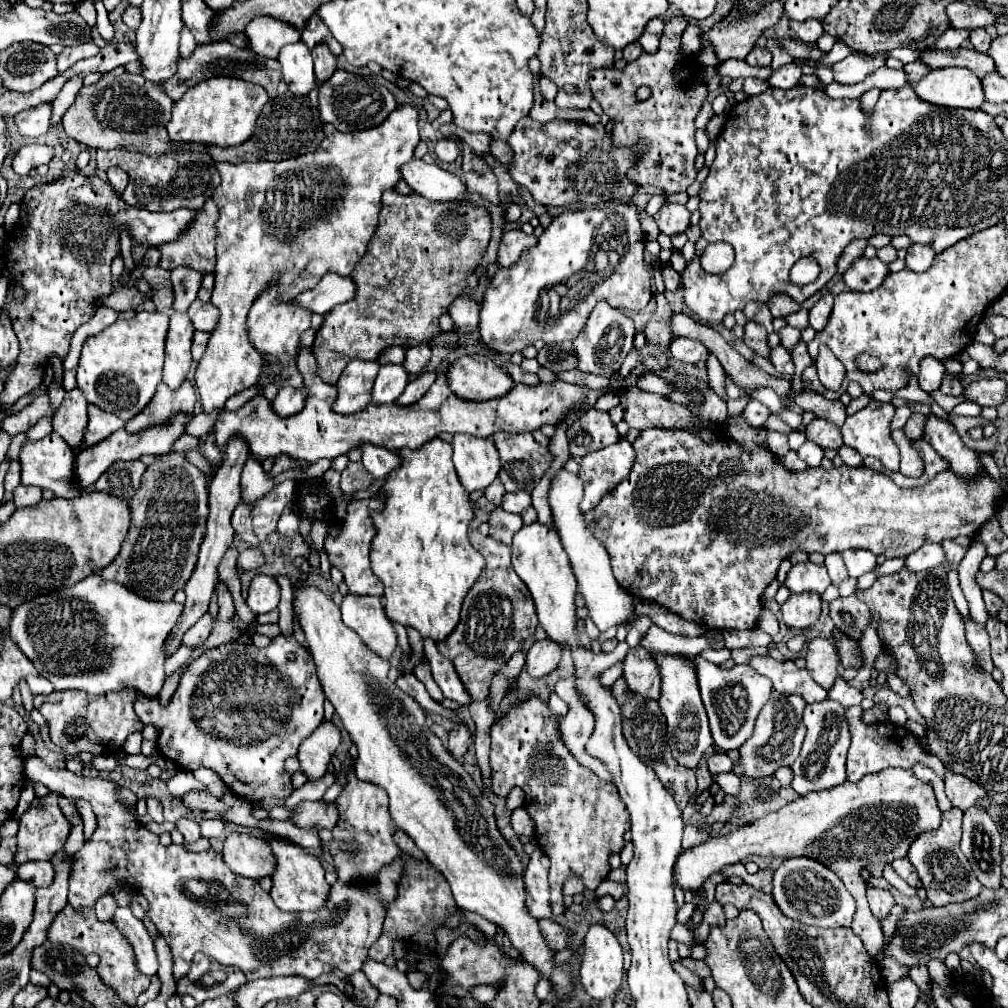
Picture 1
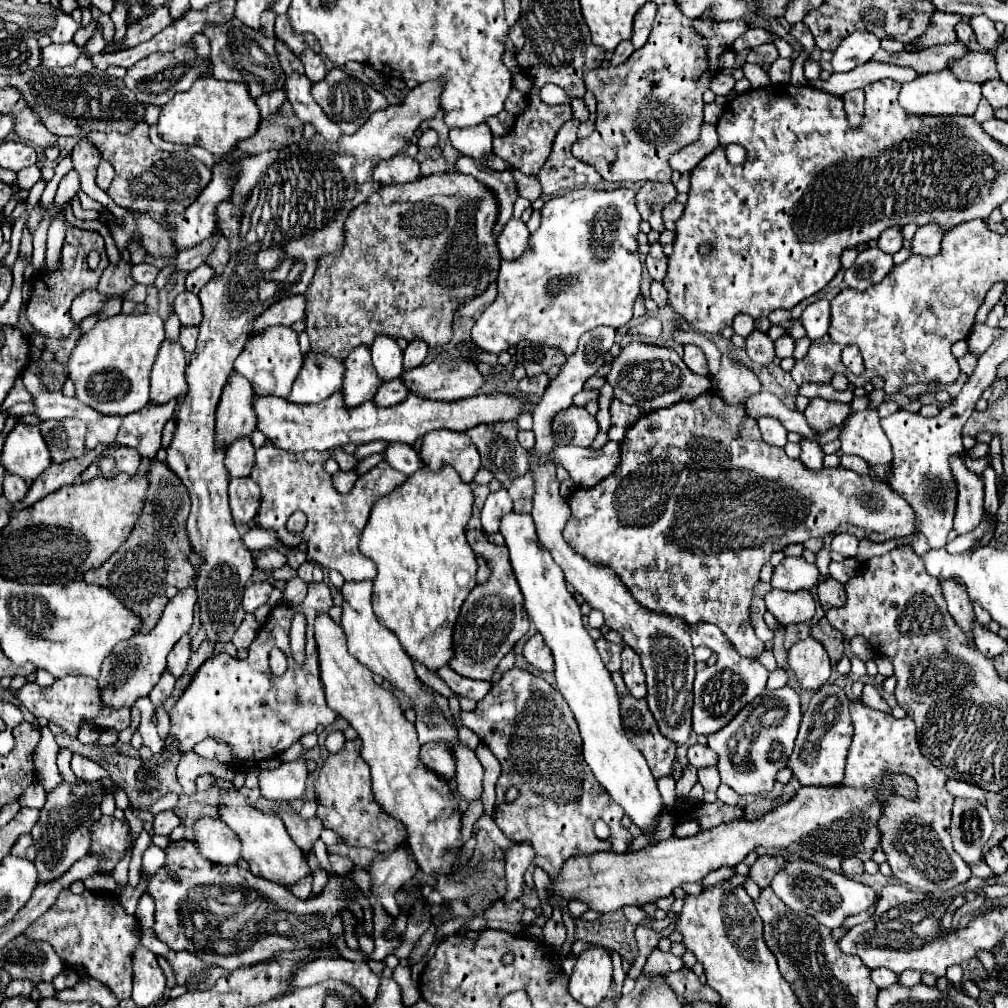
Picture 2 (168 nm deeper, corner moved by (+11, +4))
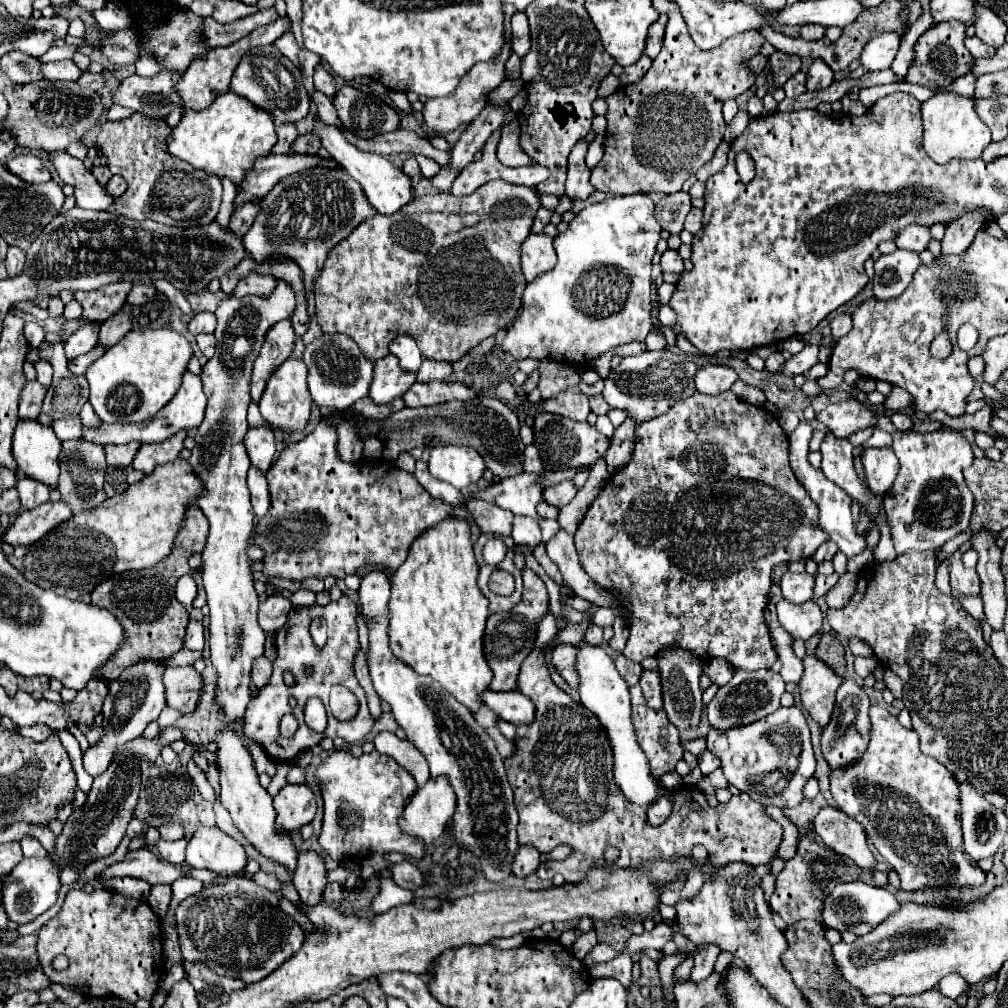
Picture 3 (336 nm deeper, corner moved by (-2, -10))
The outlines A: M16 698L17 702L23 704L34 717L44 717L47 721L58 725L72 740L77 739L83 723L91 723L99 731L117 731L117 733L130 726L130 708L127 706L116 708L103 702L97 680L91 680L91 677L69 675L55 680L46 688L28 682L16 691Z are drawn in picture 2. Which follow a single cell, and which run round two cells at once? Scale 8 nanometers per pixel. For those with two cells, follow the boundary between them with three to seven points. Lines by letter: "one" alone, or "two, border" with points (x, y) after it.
A: one

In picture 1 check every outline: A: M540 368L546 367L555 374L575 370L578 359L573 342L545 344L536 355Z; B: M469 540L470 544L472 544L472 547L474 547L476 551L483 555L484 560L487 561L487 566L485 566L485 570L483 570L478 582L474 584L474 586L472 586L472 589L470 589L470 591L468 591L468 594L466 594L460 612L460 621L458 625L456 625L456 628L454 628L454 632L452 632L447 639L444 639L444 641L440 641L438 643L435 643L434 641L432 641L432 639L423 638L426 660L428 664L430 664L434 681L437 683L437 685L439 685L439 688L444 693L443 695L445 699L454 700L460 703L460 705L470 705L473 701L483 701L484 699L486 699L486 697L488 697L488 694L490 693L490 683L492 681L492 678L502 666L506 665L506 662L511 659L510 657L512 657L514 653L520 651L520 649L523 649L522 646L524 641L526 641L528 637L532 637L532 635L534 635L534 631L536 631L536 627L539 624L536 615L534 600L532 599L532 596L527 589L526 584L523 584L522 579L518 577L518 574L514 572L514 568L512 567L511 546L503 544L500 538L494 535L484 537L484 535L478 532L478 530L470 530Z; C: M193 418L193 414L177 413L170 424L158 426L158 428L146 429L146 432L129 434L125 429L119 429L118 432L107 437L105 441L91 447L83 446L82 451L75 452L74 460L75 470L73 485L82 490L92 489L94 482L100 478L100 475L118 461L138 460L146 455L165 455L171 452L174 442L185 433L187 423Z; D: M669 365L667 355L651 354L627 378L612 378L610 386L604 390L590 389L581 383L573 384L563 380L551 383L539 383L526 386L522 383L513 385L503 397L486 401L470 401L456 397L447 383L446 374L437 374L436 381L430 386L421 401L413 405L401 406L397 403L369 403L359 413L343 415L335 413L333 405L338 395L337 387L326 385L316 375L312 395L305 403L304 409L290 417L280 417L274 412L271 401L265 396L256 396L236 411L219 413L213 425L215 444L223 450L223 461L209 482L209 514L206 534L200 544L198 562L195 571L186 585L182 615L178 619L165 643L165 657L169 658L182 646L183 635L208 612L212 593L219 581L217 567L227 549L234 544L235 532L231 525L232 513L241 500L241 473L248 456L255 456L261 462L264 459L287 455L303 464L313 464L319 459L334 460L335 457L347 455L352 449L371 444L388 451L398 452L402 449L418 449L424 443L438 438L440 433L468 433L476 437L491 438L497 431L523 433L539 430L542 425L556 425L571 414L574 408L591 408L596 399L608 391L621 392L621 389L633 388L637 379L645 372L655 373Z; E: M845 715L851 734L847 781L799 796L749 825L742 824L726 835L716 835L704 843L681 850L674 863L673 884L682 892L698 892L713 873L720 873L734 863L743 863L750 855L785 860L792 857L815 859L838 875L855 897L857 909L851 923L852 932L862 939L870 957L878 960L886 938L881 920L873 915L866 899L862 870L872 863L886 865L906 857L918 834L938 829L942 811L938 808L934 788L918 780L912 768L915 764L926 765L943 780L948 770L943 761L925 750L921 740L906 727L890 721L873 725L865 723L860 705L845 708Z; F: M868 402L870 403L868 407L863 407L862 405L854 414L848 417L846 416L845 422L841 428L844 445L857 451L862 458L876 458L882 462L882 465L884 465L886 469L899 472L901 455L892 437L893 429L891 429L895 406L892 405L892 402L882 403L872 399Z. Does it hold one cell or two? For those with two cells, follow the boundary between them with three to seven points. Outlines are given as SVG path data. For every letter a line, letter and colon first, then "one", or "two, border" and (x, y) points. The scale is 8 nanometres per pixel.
A: one
B: two, border (436, 643), (437, 649), (453, 665), (466, 691), (473, 700)
C: one
D: two, border (222, 449), (234, 435), (239, 435), (247, 443), (251, 455)
E: two, border (911, 769), (887, 767), (877, 772), (866, 773), (855, 782), (847, 780)
F: one

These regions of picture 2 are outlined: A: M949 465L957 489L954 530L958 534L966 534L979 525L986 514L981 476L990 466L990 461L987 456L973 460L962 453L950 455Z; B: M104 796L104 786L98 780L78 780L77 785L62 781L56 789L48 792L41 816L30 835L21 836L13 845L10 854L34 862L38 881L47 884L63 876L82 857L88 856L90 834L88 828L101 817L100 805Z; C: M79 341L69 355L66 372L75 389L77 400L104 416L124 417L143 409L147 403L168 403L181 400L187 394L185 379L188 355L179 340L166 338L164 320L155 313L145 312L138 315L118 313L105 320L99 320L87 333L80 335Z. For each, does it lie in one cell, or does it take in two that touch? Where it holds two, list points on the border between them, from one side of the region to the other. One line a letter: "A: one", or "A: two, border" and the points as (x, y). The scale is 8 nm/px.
A: two, border (960, 454), (964, 463), (980, 477)
B: two, border (30, 834), (36, 852), (34, 862)
C: two, border (165, 337), (158, 347), (150, 369), (150, 401)

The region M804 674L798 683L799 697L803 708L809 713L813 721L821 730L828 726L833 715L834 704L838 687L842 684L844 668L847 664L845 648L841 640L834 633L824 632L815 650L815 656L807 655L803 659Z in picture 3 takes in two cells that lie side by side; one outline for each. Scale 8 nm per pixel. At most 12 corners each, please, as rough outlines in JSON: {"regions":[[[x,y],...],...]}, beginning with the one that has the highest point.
{"regions":[[[823,633],[815,656],[843,678],[845,648],[834,633]],[[806,654],[798,683],[803,708],[824,730],[843,678]]]}

